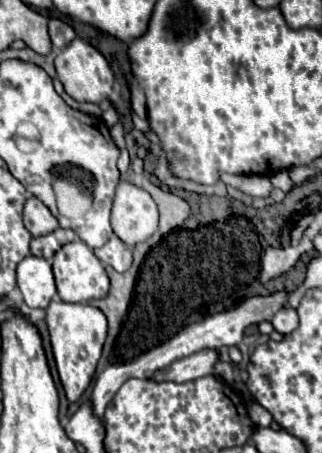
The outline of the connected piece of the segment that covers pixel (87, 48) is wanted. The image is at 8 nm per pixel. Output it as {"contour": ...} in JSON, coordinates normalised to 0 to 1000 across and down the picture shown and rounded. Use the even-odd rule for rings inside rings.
{"contour":[[[230,88],[193,119],[180,119],[180,128],[168,132],[174,141],[174,159],[180,159],[180,177],[193,181],[199,199],[242,225],[286,225],[286,230],[311,230],[323,225],[342,208],[348,208],[348,190],[354,190],[354,159],[342,150],[342,141],[329,137],[329,128],[286,106],[280,97],[255,93],[255,88]]]}

